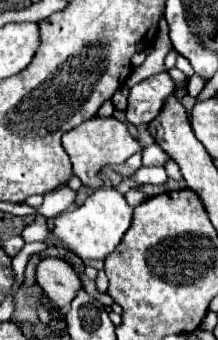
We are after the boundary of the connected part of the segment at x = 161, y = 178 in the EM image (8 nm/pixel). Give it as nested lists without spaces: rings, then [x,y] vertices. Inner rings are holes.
[[[141,166],[133,176],[133,182],[137,184],[165,184],[167,182],[167,174],[163,166]]]

